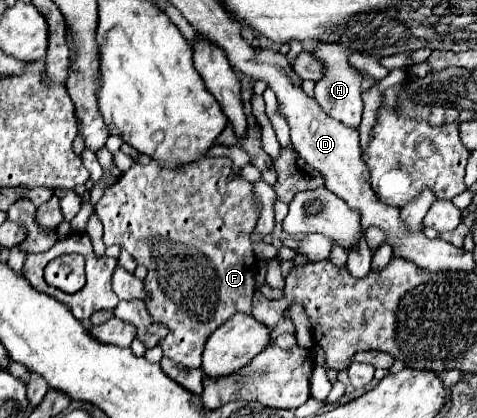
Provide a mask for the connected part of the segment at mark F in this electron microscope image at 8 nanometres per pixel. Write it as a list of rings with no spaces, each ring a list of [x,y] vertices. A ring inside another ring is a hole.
[[[203,157],[195,163],[189,163],[189,165],[183,165],[179,169],[167,169],[167,167],[159,167],[159,163],[149,163],[149,165],[141,165],[141,163],[133,163],[129,171],[125,171],[117,183],[113,183],[105,195],[101,197],[101,201],[95,205],[95,215],[99,217],[99,221],[103,223],[103,241],[107,243],[107,247],[111,245],[119,245],[121,249],[129,251],[133,255],[133,259],[137,261],[137,265],[143,265],[147,269],[147,277],[143,281],[143,287],[147,291],[147,297],[145,297],[145,305],[147,305],[147,311],[149,315],[165,325],[171,333],[159,341],[159,347],[163,349],[163,355],[173,359],[175,363],[183,365],[183,367],[199,367],[201,365],[201,353],[203,353],[203,345],[207,341],[207,337],[221,325],[227,321],[227,317],[231,317],[233,313],[241,311],[241,313],[247,313],[251,315],[251,297],[255,293],[255,253],[253,253],[253,245],[249,241],[249,235],[257,223],[257,207],[253,205],[253,199],[251,199],[251,189],[253,185],[245,179],[241,179],[239,175],[229,181],[229,173],[231,173],[231,159],[229,157]]]

